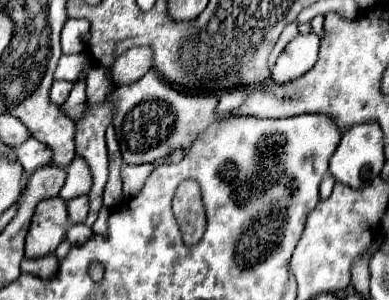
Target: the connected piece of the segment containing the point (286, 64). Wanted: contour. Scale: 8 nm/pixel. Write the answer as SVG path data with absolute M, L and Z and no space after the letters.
M296 37L272 67L272 79L276 83L286 83L302 77L314 67L318 59L318 47L320 37Z

